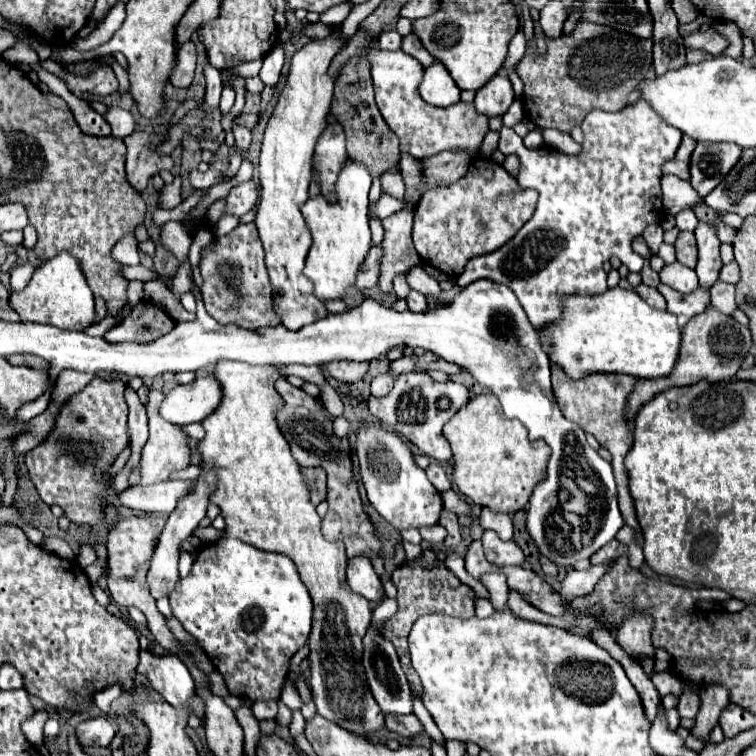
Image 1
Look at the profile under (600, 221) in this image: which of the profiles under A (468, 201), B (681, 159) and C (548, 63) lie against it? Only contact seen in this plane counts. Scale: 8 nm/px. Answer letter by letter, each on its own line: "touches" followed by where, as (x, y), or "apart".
A: touches (514, 234)
B: touches (671, 158)
C: touches (602, 109)

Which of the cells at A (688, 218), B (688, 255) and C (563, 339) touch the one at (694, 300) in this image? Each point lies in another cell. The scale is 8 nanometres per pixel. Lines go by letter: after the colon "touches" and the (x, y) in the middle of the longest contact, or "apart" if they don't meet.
A: apart
B: apart
C: touches (676, 317)

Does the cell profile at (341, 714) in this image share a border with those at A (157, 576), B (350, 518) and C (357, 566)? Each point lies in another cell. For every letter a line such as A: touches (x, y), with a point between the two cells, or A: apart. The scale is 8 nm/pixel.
A: touches (214, 482)
B: touches (278, 424)
C: touches (351, 587)

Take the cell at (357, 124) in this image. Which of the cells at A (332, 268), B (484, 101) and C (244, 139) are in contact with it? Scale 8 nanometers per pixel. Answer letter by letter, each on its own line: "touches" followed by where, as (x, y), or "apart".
A: touches (364, 165)
B: apart
C: apart

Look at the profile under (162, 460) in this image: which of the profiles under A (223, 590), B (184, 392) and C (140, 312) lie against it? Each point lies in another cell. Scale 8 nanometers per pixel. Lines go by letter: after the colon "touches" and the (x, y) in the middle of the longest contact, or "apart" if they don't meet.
A: apart
B: touches (163, 417)
C: apart

